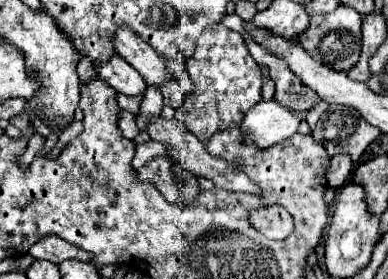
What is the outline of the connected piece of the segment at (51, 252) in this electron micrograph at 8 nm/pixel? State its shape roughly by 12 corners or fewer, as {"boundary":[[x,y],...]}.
{"boundary":[[45,235],[31,245],[29,255],[61,263],[91,261],[91,253]]}

